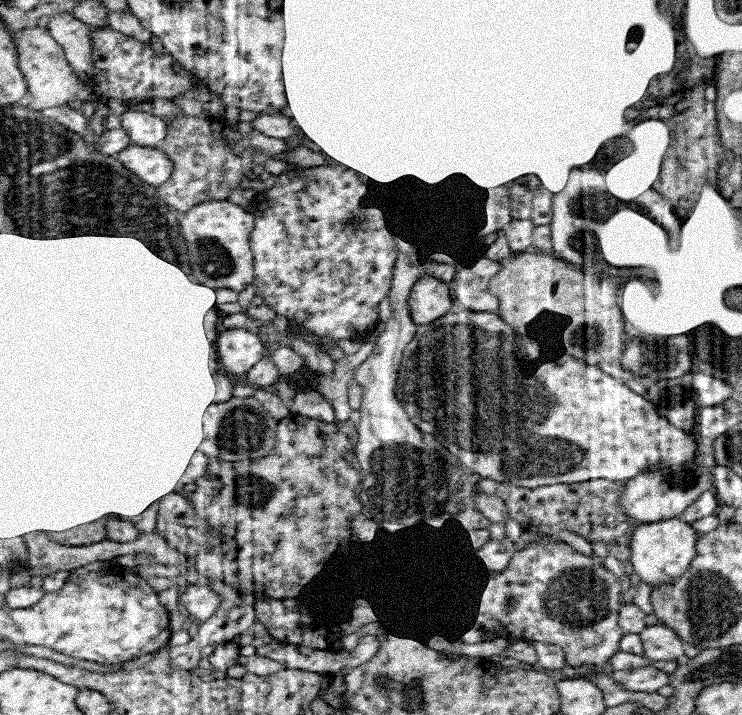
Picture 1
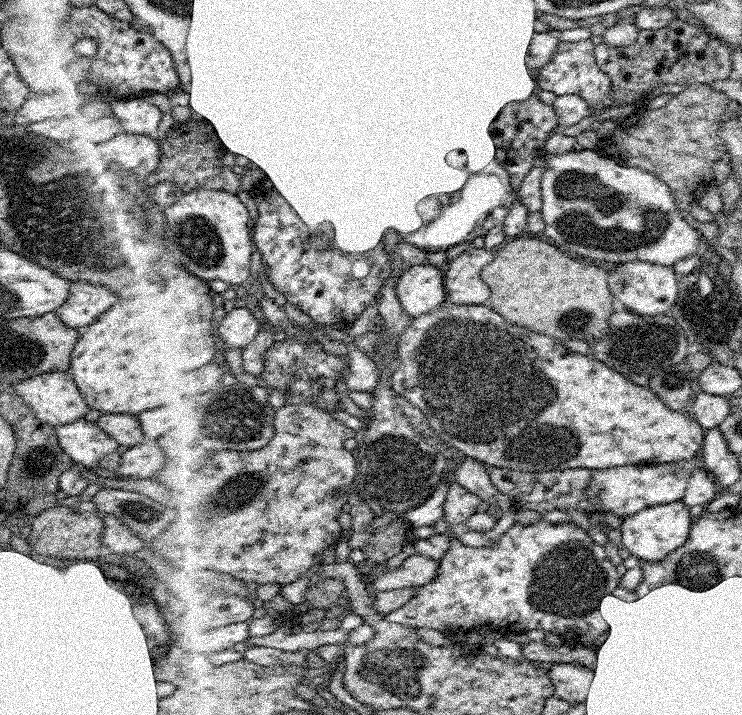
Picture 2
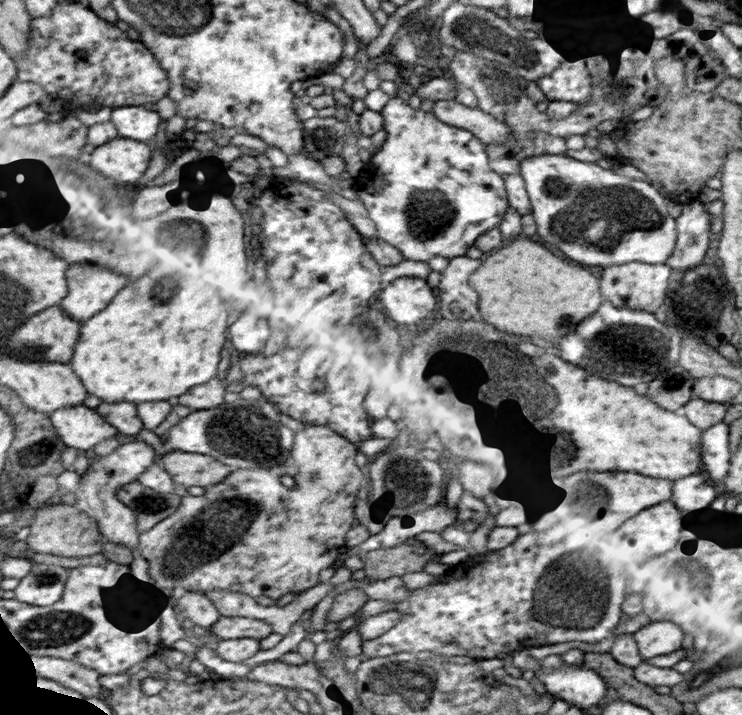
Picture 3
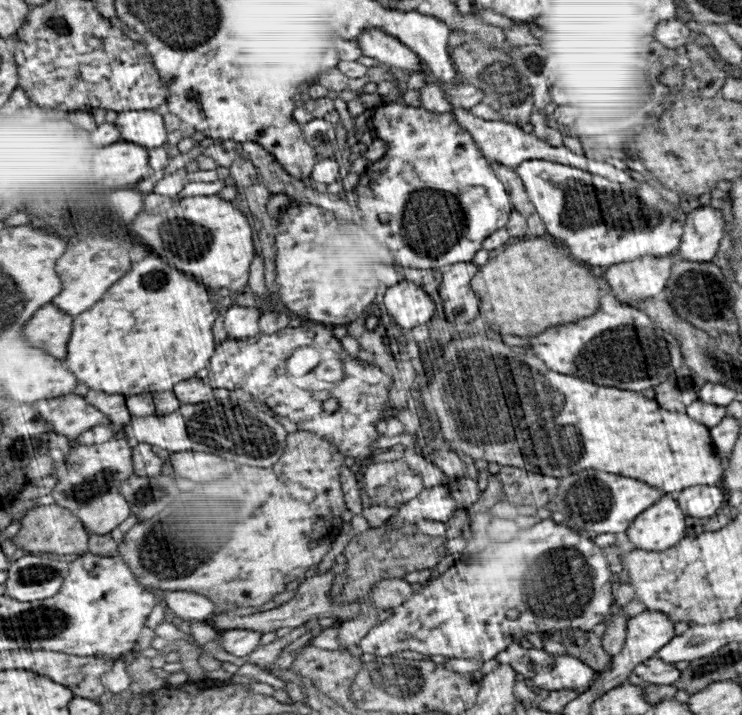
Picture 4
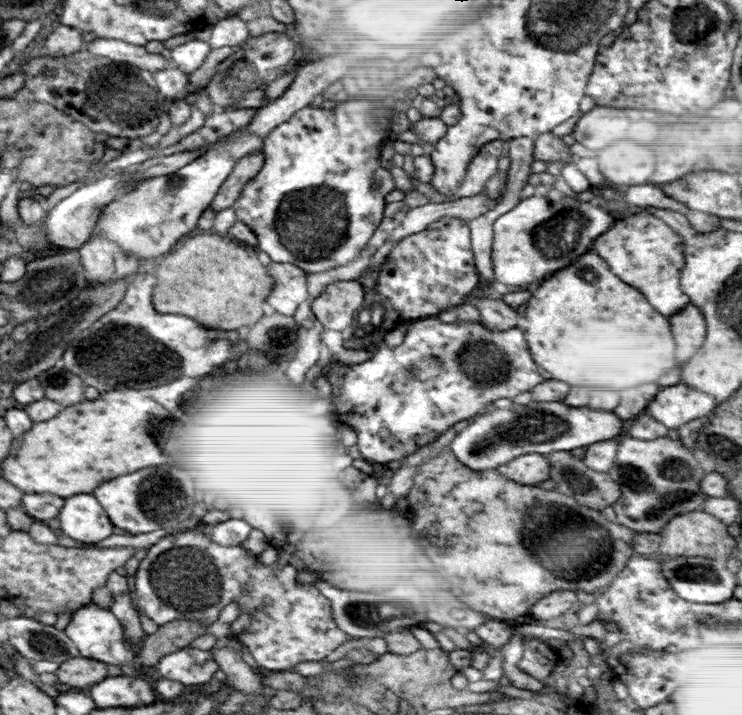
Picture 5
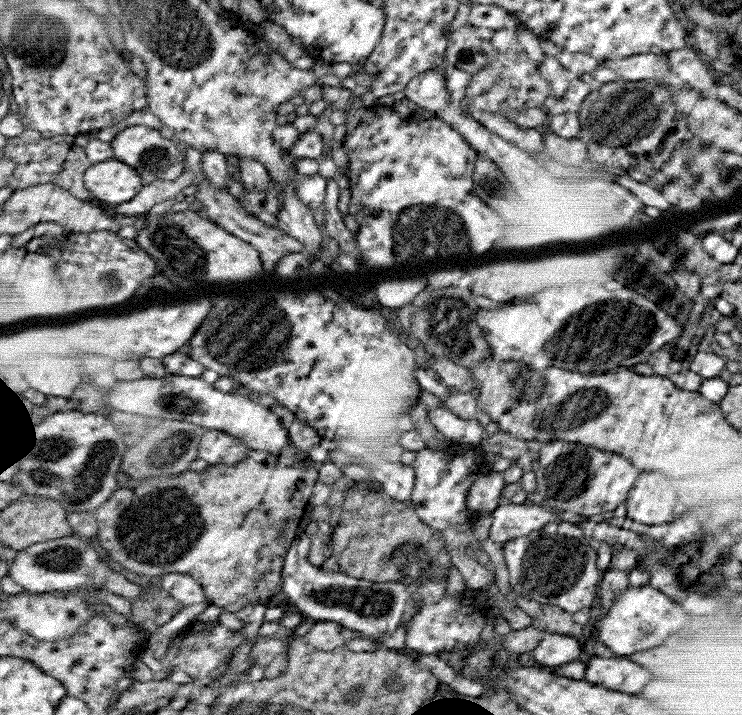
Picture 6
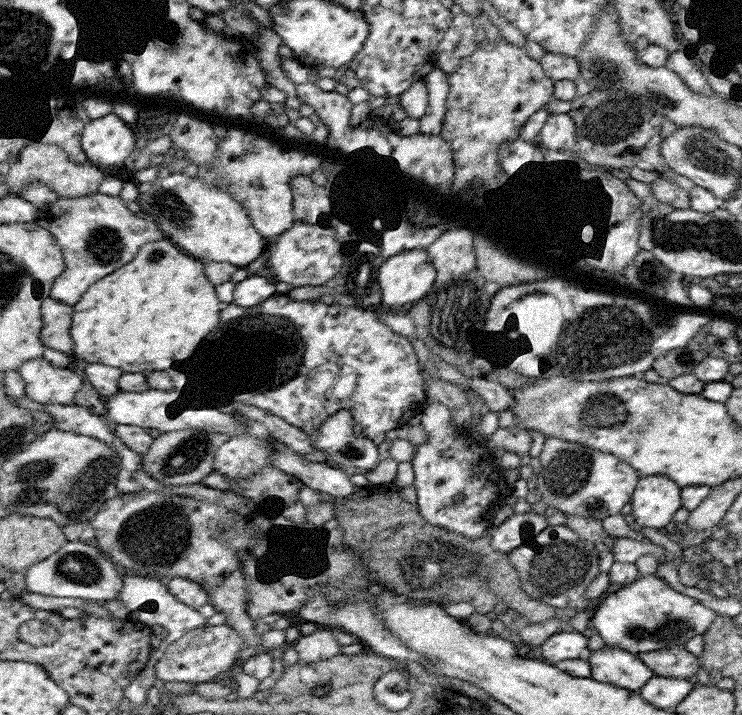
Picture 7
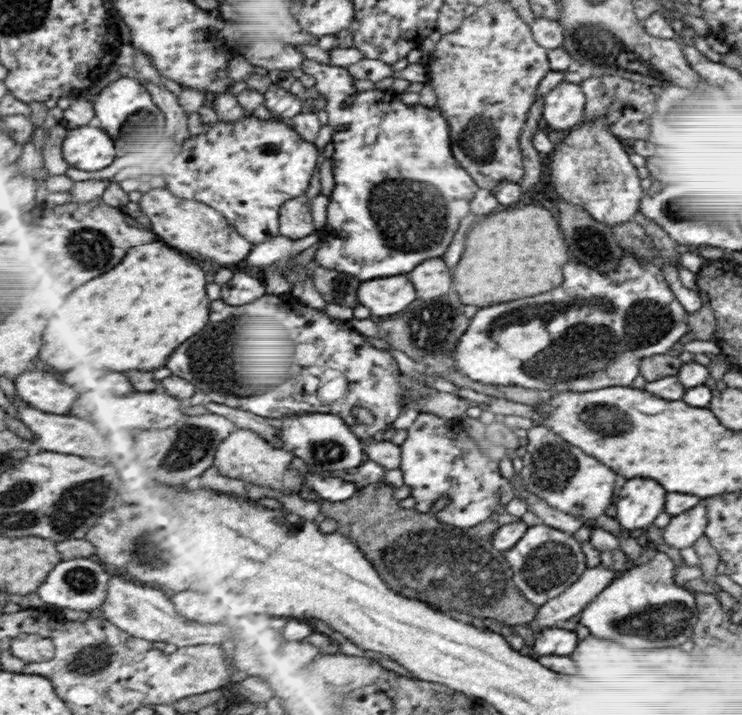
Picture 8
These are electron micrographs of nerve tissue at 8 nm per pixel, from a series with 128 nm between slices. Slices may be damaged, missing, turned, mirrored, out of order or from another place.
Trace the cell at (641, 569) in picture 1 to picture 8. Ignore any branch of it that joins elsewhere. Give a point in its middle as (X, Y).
(642, 500)

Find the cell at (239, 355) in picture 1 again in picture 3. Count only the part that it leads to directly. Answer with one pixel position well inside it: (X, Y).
(250, 336)

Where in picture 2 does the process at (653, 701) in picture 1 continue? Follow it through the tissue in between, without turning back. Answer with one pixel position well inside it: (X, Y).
(542, 652)

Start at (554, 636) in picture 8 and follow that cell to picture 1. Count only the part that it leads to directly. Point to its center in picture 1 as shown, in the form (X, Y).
(581, 700)

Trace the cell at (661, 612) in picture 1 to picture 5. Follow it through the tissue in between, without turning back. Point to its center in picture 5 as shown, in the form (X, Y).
(38, 578)

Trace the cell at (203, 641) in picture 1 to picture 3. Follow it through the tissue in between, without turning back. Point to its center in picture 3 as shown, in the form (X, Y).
(230, 628)

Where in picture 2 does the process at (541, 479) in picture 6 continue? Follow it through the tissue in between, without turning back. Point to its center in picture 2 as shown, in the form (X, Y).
(621, 492)

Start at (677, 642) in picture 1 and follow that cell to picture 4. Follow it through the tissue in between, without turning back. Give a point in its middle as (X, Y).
(647, 634)

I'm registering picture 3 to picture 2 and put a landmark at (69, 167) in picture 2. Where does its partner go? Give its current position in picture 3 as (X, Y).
(55, 153)

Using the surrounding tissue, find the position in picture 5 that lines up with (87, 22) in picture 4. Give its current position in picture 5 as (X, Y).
(654, 22)

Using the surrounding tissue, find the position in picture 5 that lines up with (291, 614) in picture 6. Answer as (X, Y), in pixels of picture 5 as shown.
(448, 627)

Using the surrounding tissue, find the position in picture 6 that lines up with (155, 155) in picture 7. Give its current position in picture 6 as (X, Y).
(153, 195)

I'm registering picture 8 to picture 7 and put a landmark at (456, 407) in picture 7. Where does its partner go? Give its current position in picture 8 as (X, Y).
(446, 409)

